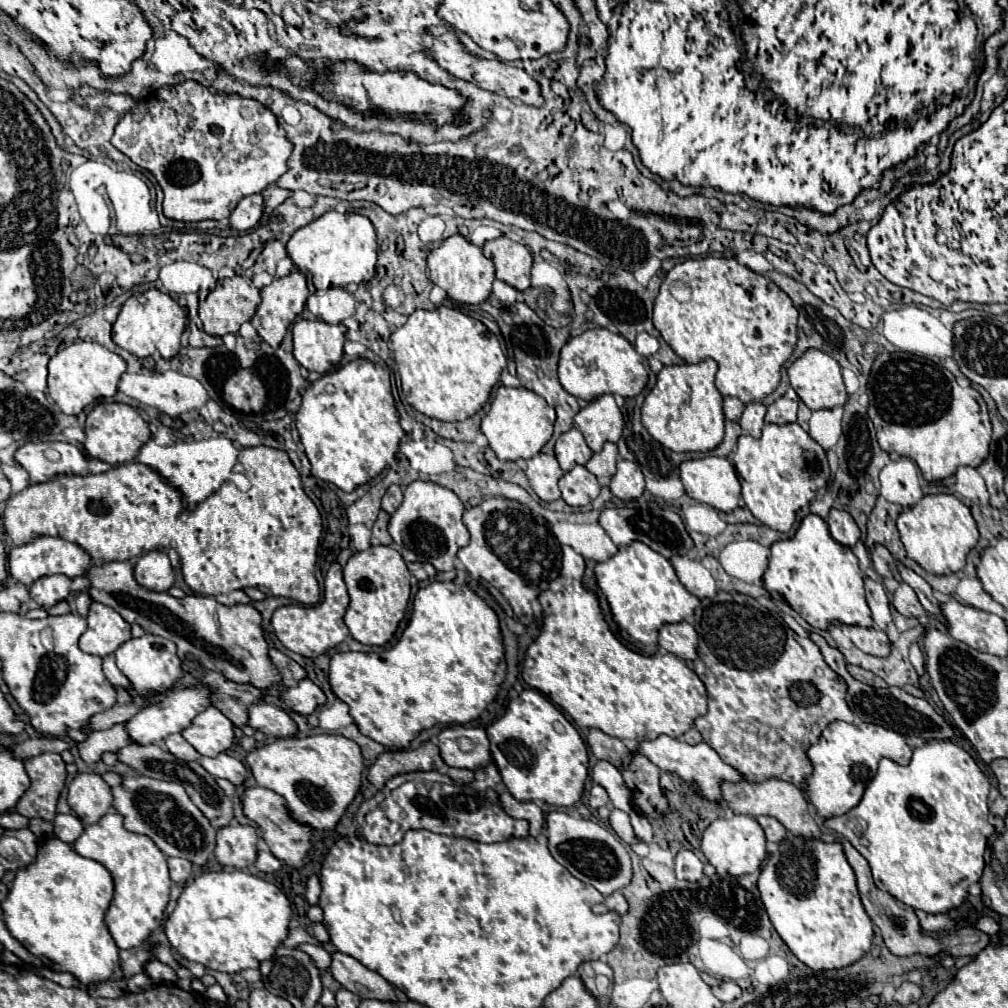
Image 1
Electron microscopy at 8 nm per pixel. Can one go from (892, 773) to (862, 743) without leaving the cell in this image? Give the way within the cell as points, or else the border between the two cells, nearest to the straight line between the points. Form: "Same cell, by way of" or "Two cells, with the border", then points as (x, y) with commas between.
Two cells, with the border (861, 798), (865, 788), (875, 777), (879, 762), (883, 758), (893, 760), (893, 762), (899, 763), (901, 766), (907, 766), (911, 761), (914, 749)

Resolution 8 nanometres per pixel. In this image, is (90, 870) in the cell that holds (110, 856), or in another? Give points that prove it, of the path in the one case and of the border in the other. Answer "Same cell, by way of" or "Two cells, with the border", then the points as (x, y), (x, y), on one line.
Two cells, with the border (72, 845), (73, 850), (77, 854), (103, 864), (113, 877), (114, 896), (107, 910), (105, 922), (117, 945)

